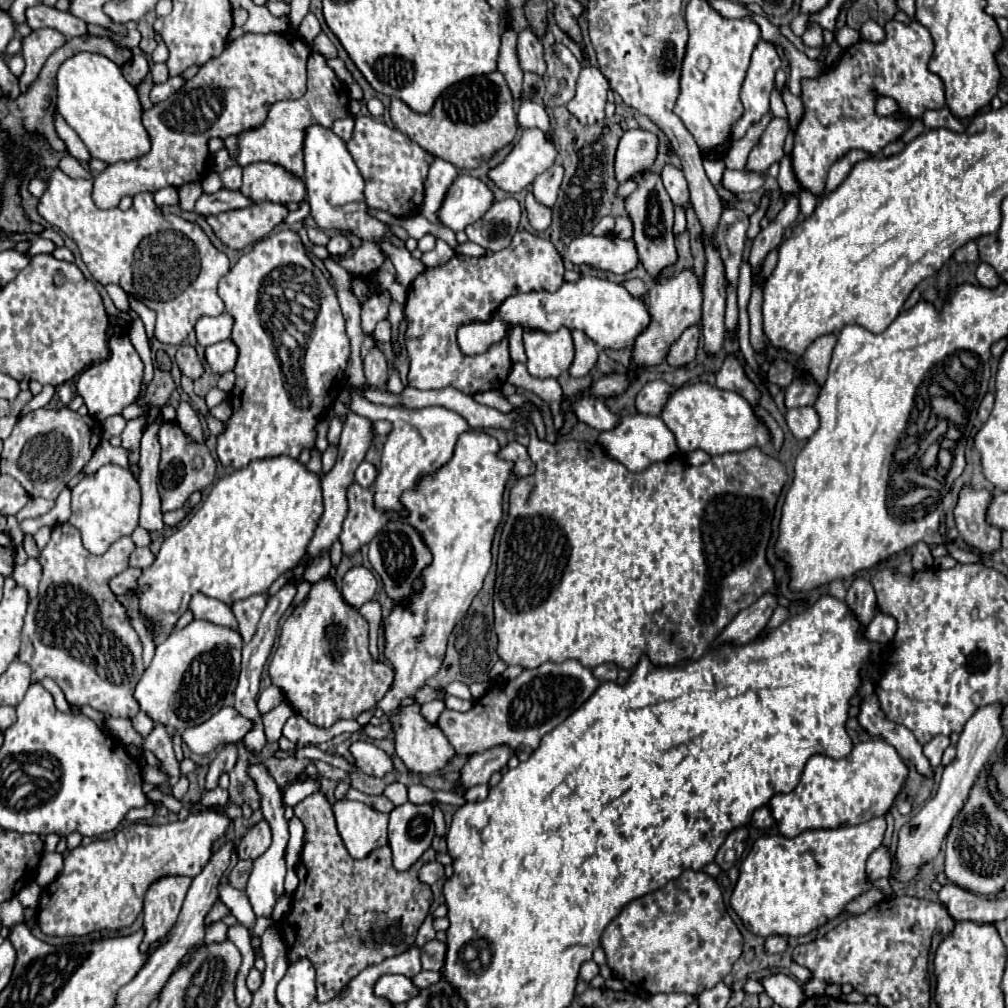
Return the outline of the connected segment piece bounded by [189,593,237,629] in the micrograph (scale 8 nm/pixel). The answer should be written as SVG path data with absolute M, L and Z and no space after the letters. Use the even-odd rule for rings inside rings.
M197 593L189 601L189 609L193 611L195 619L205 619L205 621L211 621L215 625L237 629L237 621L235 621L231 609L225 603L221 603L219 599L211 599L207 595Z

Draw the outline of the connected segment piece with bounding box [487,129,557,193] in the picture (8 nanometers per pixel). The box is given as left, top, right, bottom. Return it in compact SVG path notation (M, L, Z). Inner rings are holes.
M525 129L511 153L487 177L505 193L519 193L555 163L557 147L539 129Z

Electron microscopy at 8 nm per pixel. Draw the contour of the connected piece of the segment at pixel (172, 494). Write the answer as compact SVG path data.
M175 421L161 423L159 431L161 445L161 463L159 463L159 495L161 495L161 511L175 511L185 505L191 493L203 491L215 477L215 459L211 457L205 443L193 443Z

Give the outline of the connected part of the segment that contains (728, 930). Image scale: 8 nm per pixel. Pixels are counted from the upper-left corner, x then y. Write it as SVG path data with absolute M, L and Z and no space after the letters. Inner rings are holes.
M685 871L665 887L627 903L605 927L601 947L609 969L639 989L655 993L687 993L697 997L729 975L741 955L743 937L727 915L715 879L703 871Z

